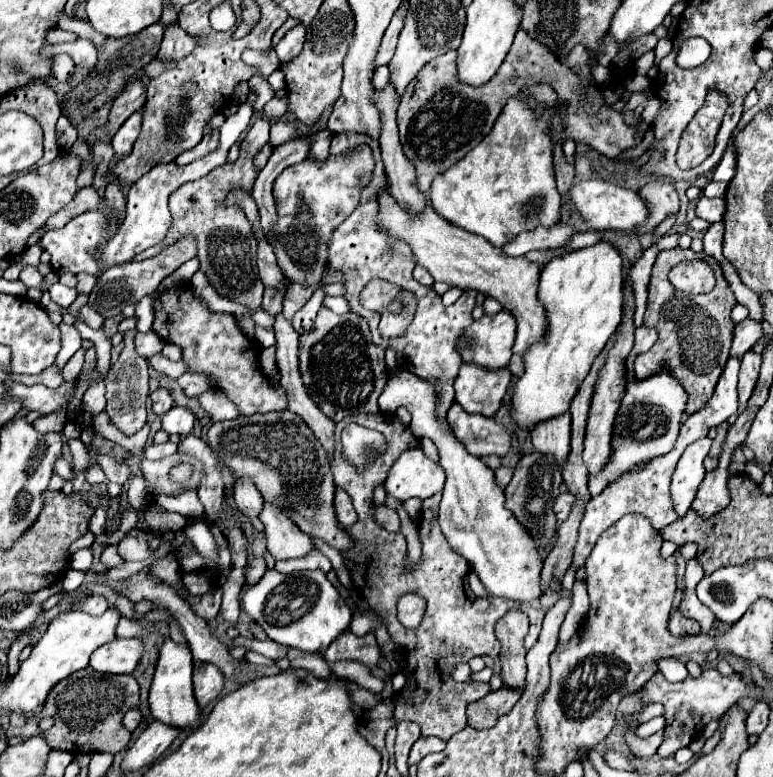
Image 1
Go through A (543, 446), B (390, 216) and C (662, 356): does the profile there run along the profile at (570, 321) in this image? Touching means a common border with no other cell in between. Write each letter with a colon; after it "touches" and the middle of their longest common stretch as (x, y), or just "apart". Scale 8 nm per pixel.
A: touches (548, 418)
B: touches (545, 313)
C: apart

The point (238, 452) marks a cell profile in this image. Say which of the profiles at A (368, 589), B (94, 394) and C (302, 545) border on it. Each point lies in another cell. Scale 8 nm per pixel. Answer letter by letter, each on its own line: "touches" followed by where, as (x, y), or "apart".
A: touches (349, 537)
B: apart
C: touches (288, 516)

